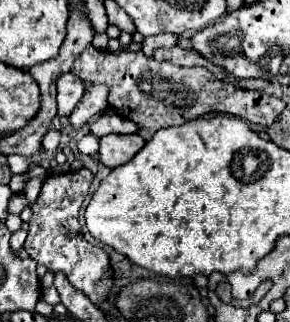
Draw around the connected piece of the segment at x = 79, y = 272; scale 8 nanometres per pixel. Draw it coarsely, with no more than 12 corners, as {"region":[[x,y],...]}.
{"region":[[89,168],[47,176],[25,250],[85,292],[113,292],[109,254],[89,244],[79,208]]}

